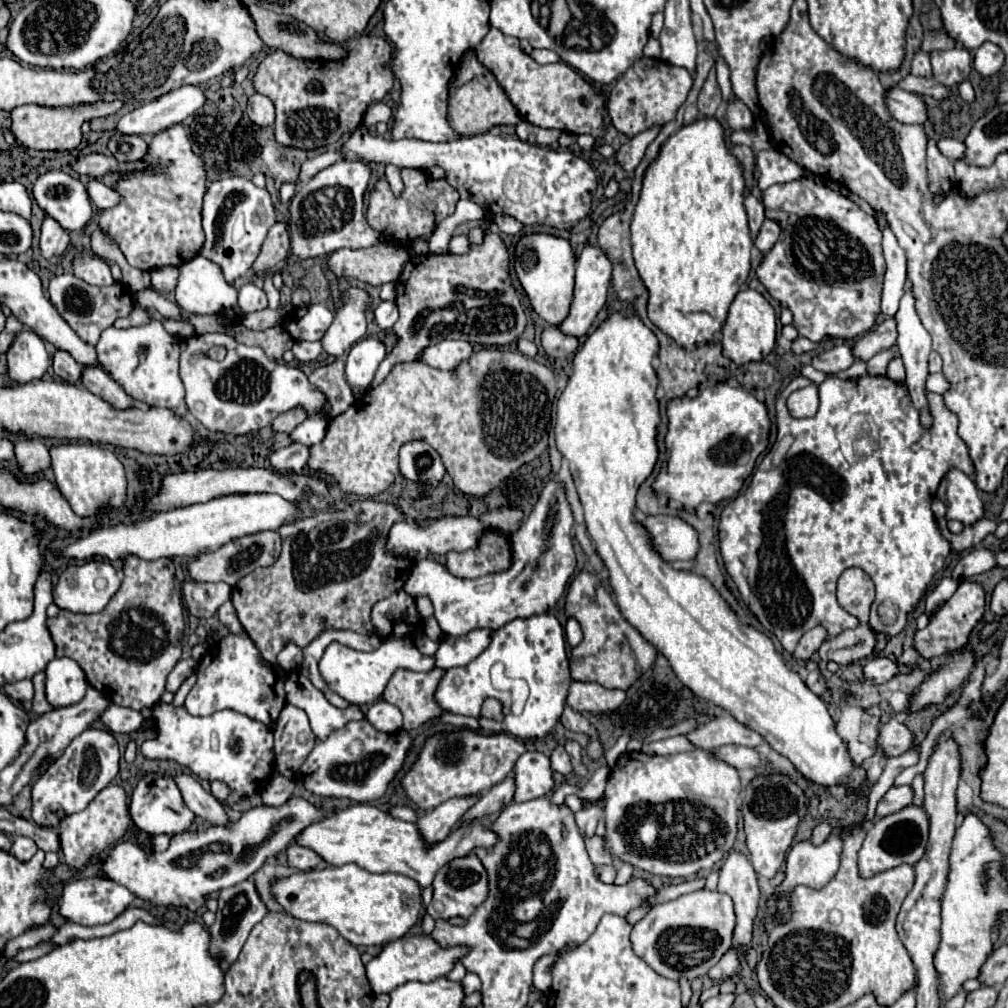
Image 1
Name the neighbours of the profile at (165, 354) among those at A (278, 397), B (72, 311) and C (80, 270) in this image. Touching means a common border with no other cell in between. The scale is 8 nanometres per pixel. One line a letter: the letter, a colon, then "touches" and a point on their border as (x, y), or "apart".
A: touches (181, 379)
B: touches (101, 333)
C: apart

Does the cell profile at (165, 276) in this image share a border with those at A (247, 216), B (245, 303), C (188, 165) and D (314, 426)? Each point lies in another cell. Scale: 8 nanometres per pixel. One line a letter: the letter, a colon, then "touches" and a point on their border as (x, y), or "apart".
A: apart
B: apart
C: touches (164, 266)
D: apart

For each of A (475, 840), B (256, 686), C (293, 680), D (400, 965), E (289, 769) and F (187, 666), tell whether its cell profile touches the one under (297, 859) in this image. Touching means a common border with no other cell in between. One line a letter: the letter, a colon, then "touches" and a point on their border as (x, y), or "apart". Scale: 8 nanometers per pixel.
A: touches (309, 848)
B: apart
C: apart
D: apart
E: apart
F: apart

